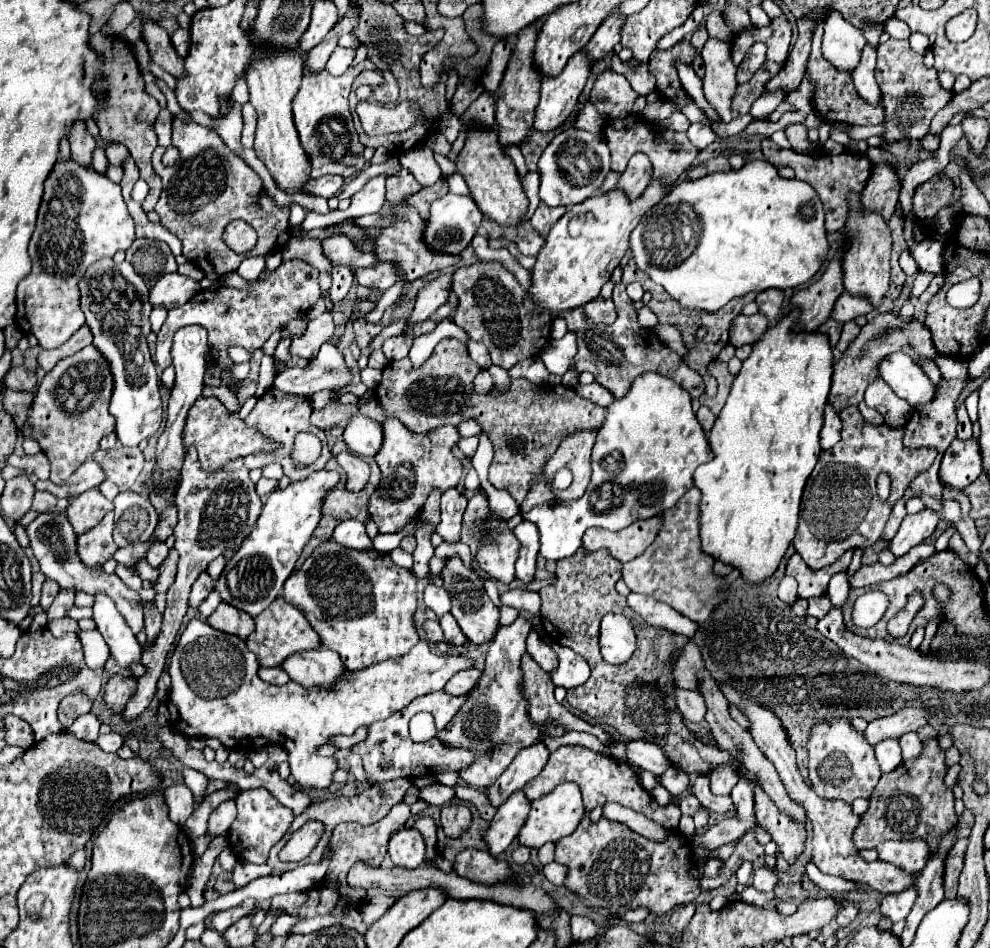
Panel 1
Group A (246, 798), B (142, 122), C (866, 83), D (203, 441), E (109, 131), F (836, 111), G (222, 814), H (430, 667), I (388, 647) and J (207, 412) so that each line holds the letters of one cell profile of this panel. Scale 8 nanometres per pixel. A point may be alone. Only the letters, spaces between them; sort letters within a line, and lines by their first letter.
A
B E
C
D J
F
G
H
I

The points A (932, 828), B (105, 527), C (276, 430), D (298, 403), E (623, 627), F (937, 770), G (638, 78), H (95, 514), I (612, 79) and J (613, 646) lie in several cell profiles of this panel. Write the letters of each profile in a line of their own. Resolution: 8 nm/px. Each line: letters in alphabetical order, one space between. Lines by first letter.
A F
B
C D
E J
G
H
I

